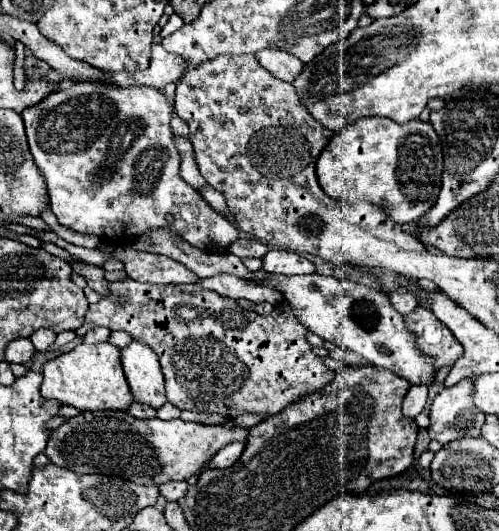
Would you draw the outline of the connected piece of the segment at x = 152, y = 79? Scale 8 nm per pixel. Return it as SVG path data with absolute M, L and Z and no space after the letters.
M153 44L151 64L141 72L113 72L107 74L107 80L117 86L153 86L163 90L167 84L177 82L187 72L187 62L177 54L167 52L161 44Z

